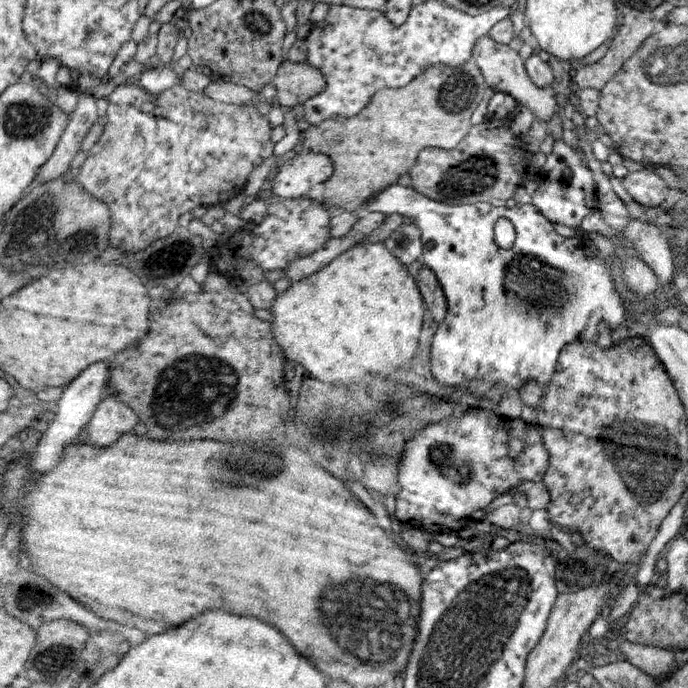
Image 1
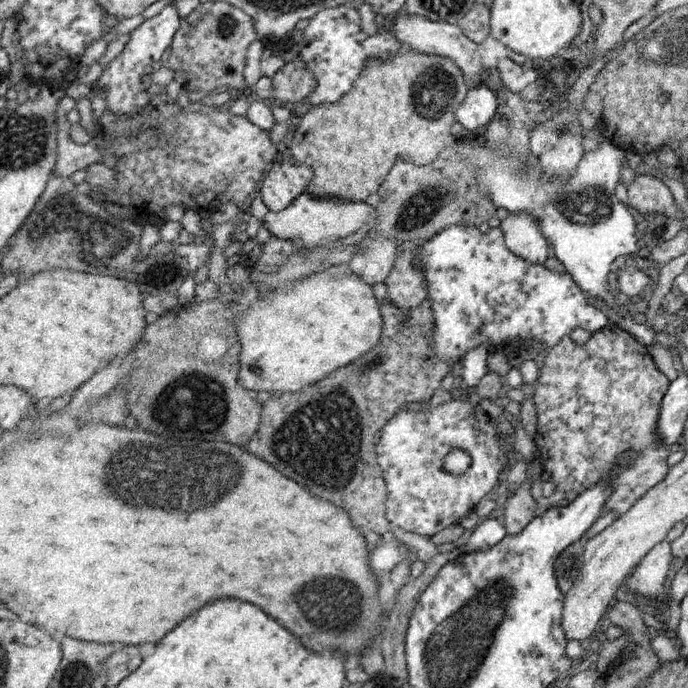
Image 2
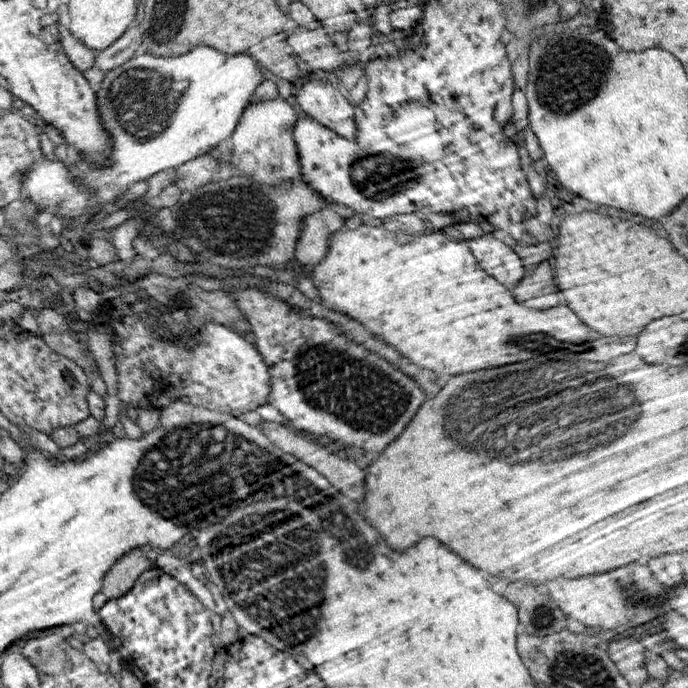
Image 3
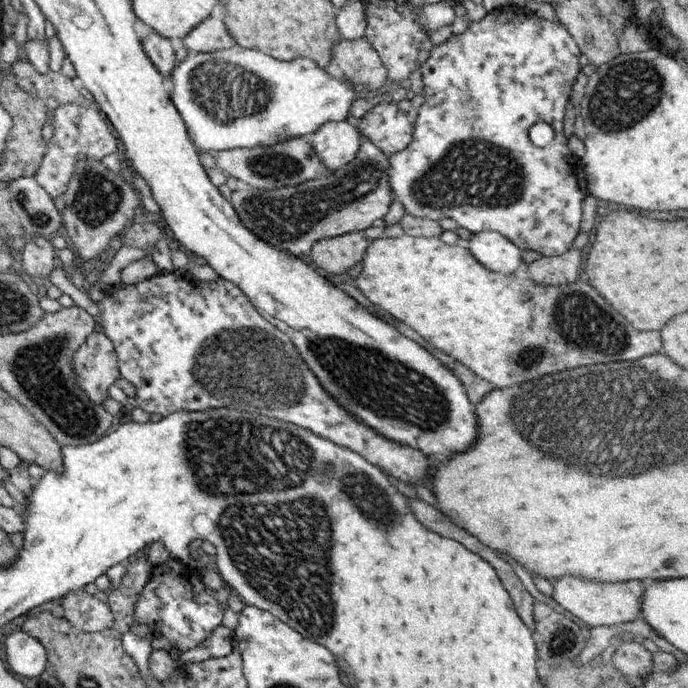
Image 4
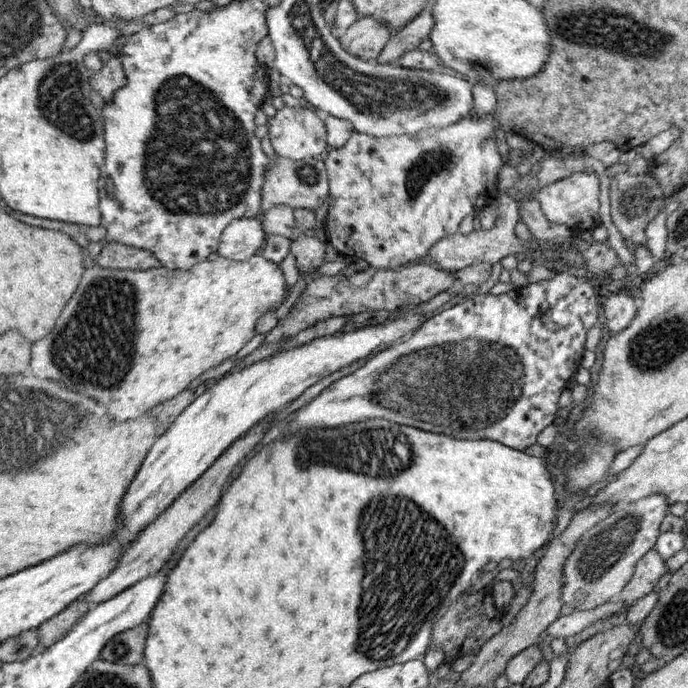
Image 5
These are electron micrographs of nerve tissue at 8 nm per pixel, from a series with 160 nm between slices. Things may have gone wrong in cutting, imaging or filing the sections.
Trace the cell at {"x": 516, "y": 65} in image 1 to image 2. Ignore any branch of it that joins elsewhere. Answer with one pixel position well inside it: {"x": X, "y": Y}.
{"x": 413, "y": 29}

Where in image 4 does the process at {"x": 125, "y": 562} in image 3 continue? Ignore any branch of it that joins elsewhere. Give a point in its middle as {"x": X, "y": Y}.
{"x": 121, "y": 601}

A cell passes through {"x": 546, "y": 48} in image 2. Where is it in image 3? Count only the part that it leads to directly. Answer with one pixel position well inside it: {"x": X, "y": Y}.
{"x": 101, "y": 12}

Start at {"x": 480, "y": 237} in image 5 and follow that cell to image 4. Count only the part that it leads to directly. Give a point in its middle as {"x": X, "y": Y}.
{"x": 290, "y": 220}

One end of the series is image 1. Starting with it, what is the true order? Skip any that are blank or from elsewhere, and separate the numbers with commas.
1, 2, 3, 4, 5

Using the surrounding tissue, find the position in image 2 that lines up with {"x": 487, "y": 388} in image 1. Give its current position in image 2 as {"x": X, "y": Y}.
{"x": 481, "y": 385}

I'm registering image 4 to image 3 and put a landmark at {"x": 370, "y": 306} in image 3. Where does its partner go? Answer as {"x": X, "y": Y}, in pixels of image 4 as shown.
{"x": 390, "y": 307}

